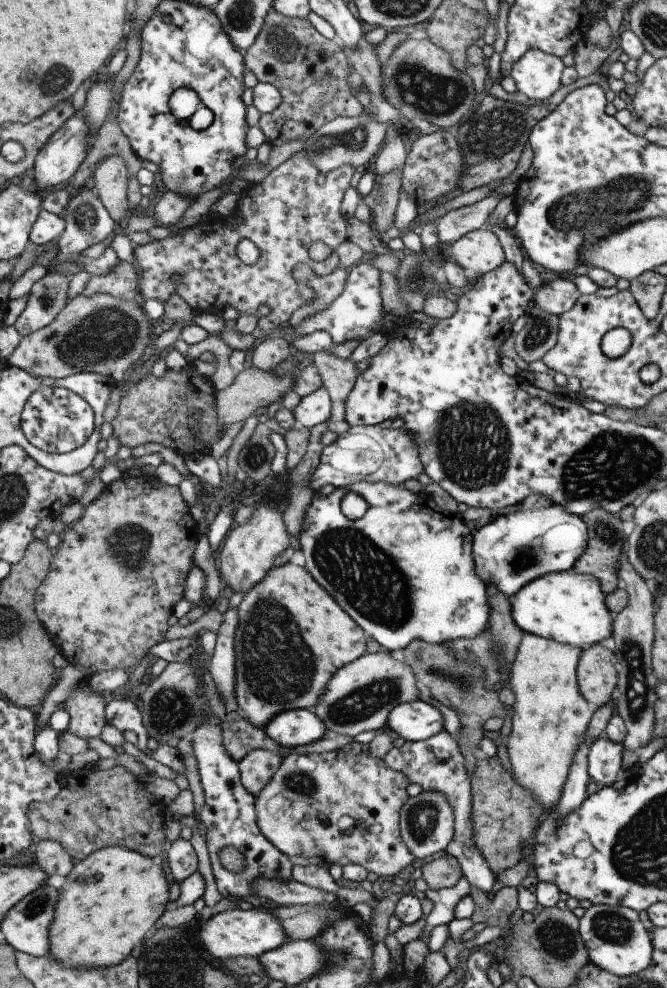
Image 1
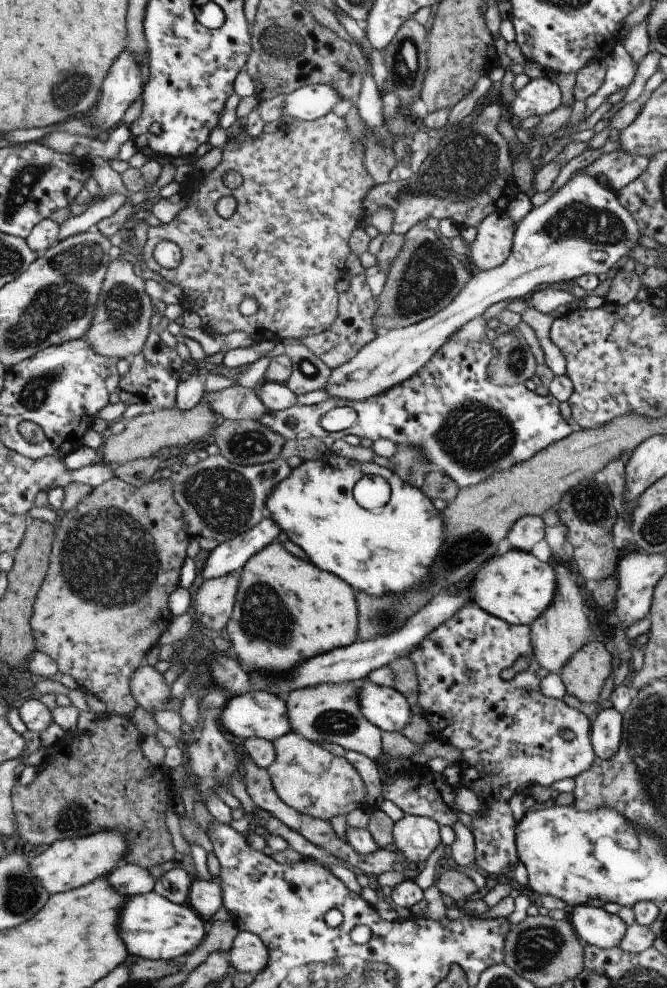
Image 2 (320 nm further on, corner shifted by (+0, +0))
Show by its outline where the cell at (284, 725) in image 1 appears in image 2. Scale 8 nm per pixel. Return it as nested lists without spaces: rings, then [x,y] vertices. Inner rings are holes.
[[[249,691],[240,695],[227,698],[225,704],[219,709],[219,728],[235,743],[240,743],[248,738],[262,738],[268,741],[282,737],[287,731],[291,731],[284,698],[279,698],[263,691]]]

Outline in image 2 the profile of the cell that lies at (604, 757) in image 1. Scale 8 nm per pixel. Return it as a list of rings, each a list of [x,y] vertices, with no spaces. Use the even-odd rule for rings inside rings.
[[[615,707],[605,708],[591,718],[590,743],[595,757],[608,759],[618,749],[621,740],[622,713]]]

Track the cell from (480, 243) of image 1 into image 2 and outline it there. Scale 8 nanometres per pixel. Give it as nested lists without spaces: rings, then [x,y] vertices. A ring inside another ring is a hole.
[[[491,213],[476,226],[469,260],[479,271],[501,266],[509,256],[516,224],[504,213]]]

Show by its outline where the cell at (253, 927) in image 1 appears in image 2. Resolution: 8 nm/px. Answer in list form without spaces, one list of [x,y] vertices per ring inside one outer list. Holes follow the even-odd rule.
[[[155,891],[125,897],[116,929],[127,954],[152,961],[173,961],[191,953],[204,939],[207,922],[185,904],[175,904]]]

